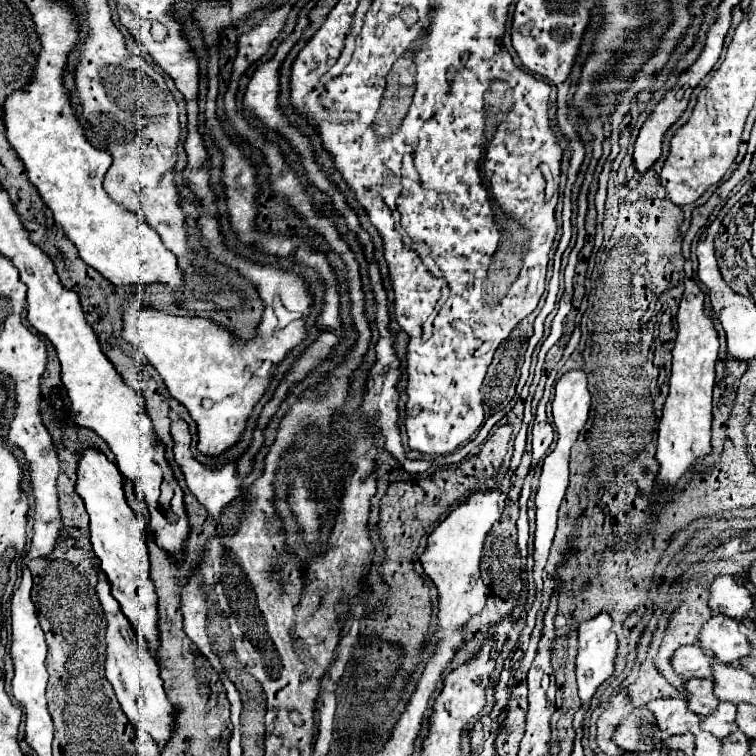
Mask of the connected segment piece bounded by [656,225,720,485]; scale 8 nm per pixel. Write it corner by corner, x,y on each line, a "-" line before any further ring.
698,225
684,237
684,257
686,257
686,283
684,295
678,309
678,337
674,343
674,361
670,375
670,393
664,403
664,411
658,427
658,453
656,459
660,463
658,485
676,483
690,465
698,459
706,457
712,451
710,445
710,423
712,423
712,389
714,389
714,367
718,361
718,331
712,319
704,311
704,291
692,279
692,263
690,263
690,243
696,235

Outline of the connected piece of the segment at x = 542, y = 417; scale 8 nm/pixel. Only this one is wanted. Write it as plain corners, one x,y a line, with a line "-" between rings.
538,409
538,415
534,419
534,431
532,431
534,439
532,439
532,447
534,447
534,463
538,463
546,453
548,453
548,447
554,439
554,427
550,425
544,409

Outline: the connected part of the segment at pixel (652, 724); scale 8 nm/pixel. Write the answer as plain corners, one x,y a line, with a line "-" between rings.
640,707
620,721
620,725
612,735
612,741
620,749
630,753
652,751
656,743
660,743
660,729
652,713
646,707

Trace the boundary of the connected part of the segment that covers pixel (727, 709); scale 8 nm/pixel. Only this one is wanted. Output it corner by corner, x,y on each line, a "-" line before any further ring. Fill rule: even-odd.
720,701
716,711
706,715
704,721
700,721
700,727
704,731
710,731
712,735
716,735
718,739
724,739
734,731
734,727
736,727
734,719
736,719
736,705

